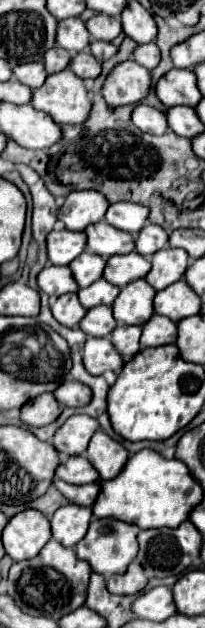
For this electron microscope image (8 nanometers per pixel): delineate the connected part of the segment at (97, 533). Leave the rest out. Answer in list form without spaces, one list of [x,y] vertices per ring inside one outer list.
[[[92,517],[92,525],[90,525],[84,541],[80,541],[80,545],[76,545],[76,555],[80,559],[88,561],[94,573],[100,573],[104,577],[126,573],[128,565],[132,563],[132,559],[138,553],[138,541],[136,541],[138,533],[140,533],[140,529],[132,523],[124,523],[124,521],[116,521],[116,519],[108,519],[108,517],[106,519]]]

